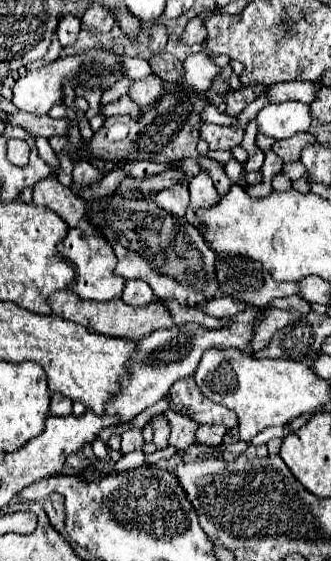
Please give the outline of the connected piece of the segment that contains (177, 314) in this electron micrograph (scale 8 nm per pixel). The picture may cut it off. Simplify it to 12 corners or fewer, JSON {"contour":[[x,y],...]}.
{"contour":[[164,301],[174,325],[200,323],[204,327],[224,327],[226,319],[214,319],[198,307]]}

